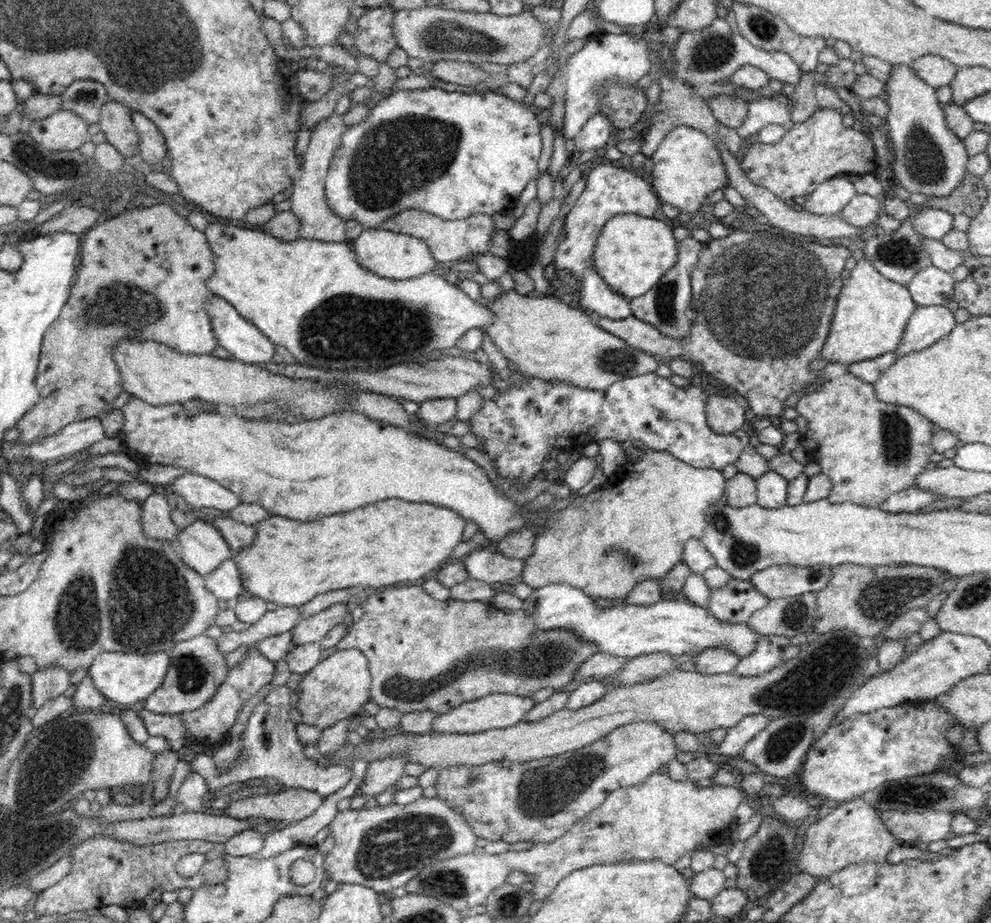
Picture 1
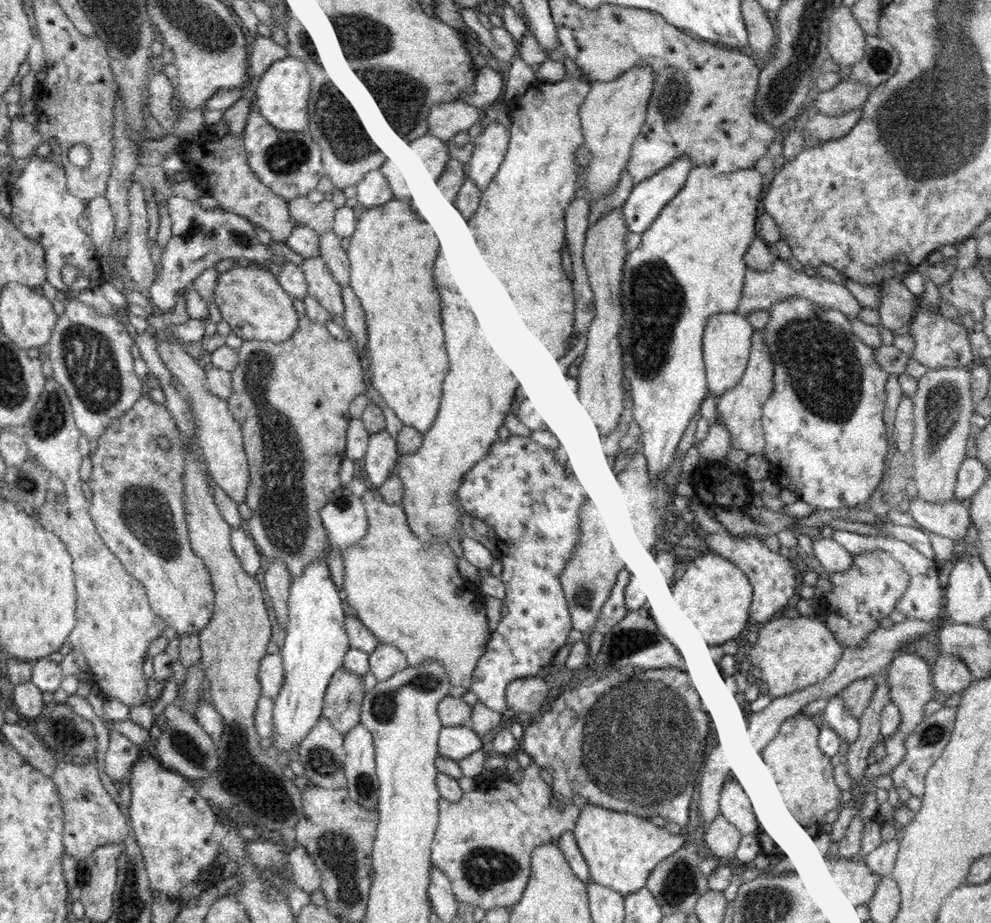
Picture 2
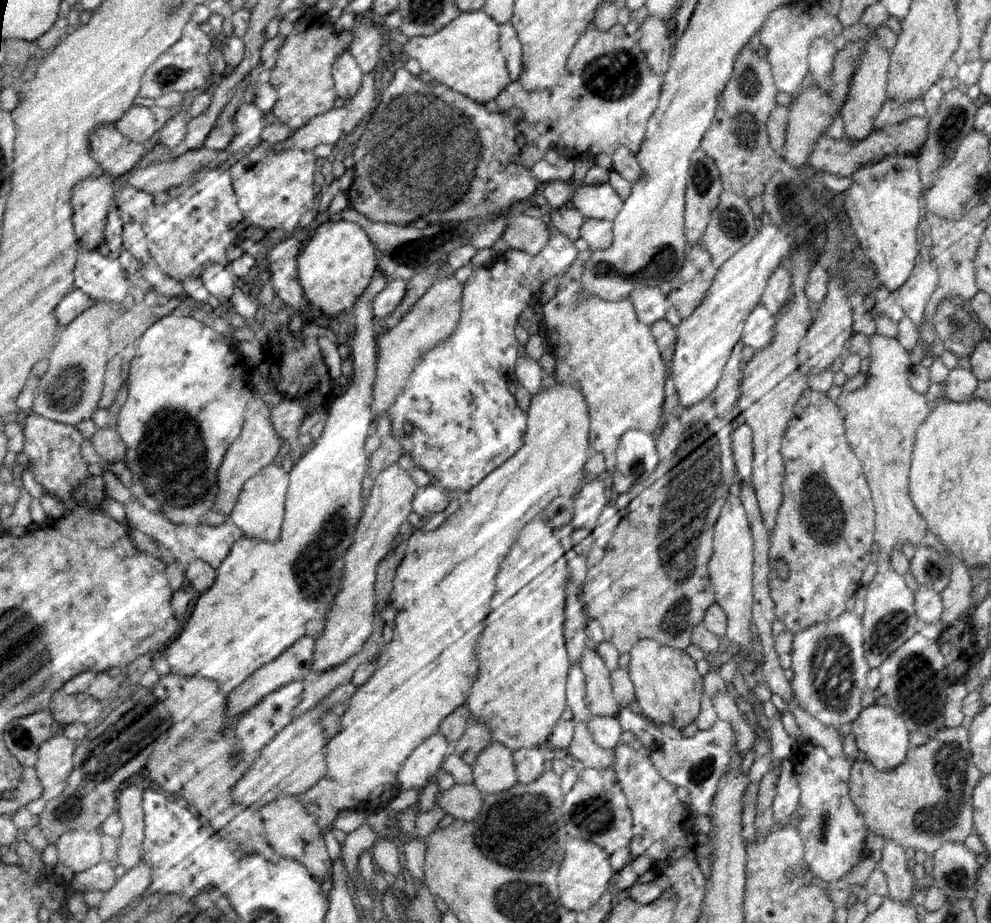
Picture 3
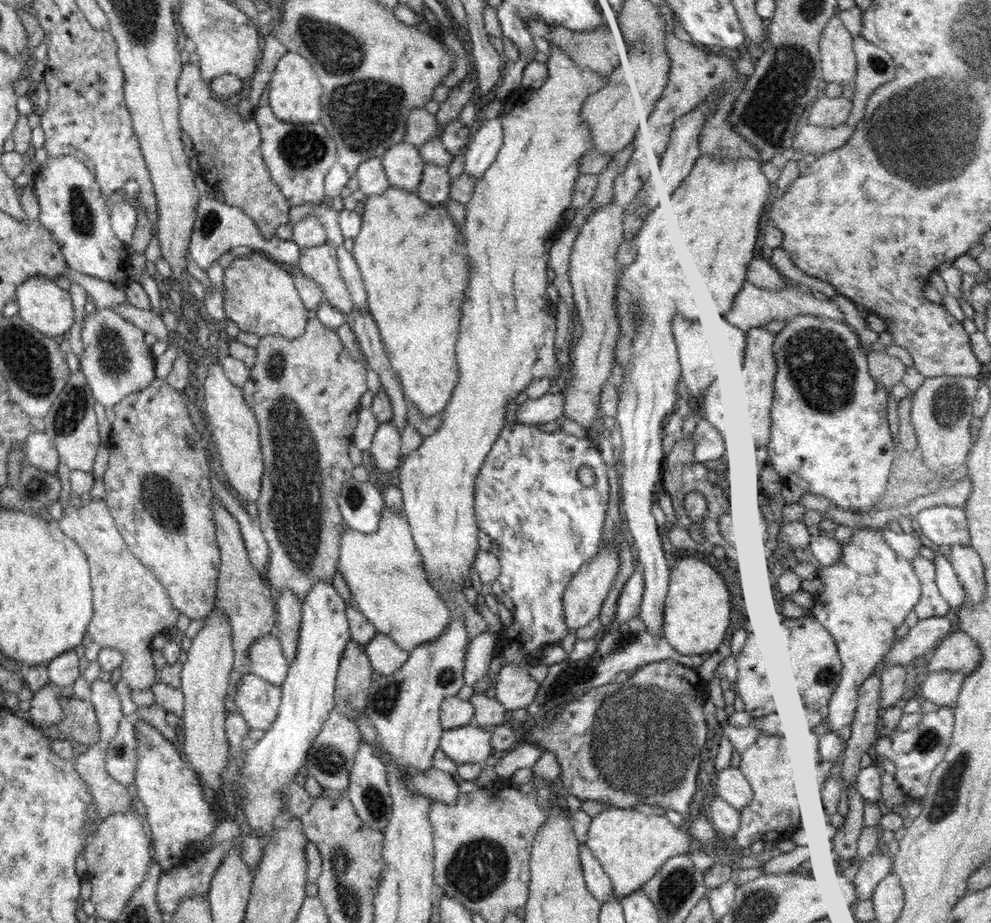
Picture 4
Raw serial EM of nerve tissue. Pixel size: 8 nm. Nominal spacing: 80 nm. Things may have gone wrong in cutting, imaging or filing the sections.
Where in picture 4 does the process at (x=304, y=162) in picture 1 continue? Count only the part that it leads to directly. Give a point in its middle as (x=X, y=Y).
(x=754, y=307)

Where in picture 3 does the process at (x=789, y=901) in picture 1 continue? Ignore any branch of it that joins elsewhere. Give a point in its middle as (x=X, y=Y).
(x=985, y=310)

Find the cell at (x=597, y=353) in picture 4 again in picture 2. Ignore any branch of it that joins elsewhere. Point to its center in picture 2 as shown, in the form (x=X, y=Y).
(x=600, y=396)

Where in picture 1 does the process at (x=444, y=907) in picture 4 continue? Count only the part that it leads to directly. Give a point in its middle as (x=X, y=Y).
(x=910, y=500)

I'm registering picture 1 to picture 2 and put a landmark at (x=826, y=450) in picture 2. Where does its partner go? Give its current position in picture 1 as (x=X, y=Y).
(x=484, y=148)

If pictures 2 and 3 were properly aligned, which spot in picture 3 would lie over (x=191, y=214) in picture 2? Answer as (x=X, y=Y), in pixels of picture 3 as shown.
(x=699, y=789)

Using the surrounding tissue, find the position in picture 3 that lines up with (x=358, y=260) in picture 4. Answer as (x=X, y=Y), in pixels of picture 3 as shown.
(x=563, y=693)

